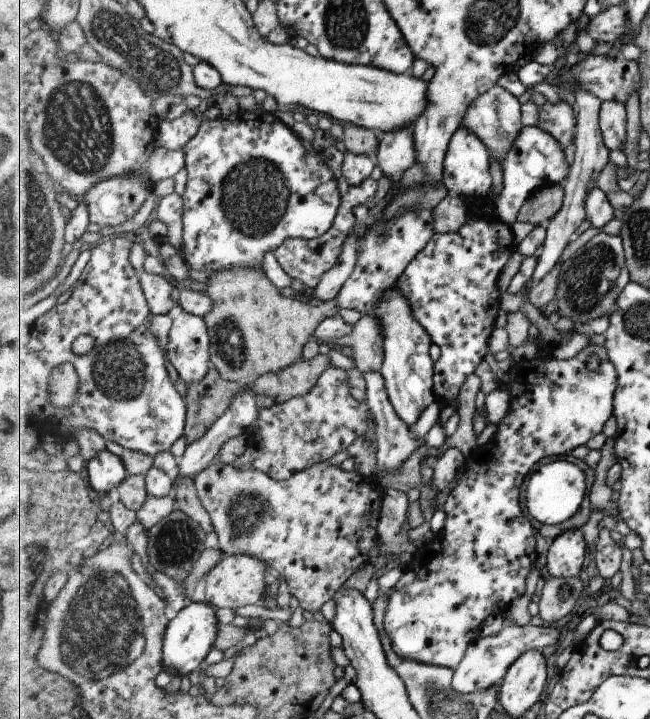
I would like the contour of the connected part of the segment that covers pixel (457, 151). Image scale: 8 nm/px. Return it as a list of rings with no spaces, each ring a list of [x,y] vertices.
[[[464,125],[460,130],[457,130],[445,158],[444,184],[448,192],[465,198],[487,195],[492,188],[491,184],[493,184],[493,178],[489,172],[491,170],[491,158],[489,156],[491,153],[477,134],[467,130]]]

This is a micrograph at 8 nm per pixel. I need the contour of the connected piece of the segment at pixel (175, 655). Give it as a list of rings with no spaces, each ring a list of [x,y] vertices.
[[[207,602],[188,603],[185,609],[172,616],[164,637],[163,672],[182,678],[197,670],[205,658],[213,651],[219,634],[219,618],[216,608]]]

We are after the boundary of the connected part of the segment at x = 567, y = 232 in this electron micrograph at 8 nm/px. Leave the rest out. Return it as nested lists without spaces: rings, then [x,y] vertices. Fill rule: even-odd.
[[[575,88],[576,97],[576,109],[577,109],[577,131],[576,131],[576,143],[575,149],[572,154],[571,172],[569,172],[569,178],[561,185],[565,190],[564,206],[558,214],[553,216],[551,224],[547,230],[547,237],[542,247],[541,255],[539,256],[539,263],[537,269],[531,278],[531,285],[539,284],[555,266],[562,260],[567,246],[571,241],[571,236],[577,232],[577,228],[588,219],[586,210],[585,198],[587,198],[587,192],[591,188],[598,186],[601,174],[605,170],[605,166],[610,164],[609,148],[605,146],[603,142],[603,134],[601,128],[599,128],[599,114],[602,108],[602,101],[591,94],[589,90],[585,88]]]

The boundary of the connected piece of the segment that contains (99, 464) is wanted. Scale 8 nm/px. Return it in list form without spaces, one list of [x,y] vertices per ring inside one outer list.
[[[104,450],[99,456],[95,456],[95,460],[84,466],[84,471],[92,489],[98,494],[113,493],[113,486],[117,491],[118,486],[129,476],[129,470],[123,460],[109,450]]]

